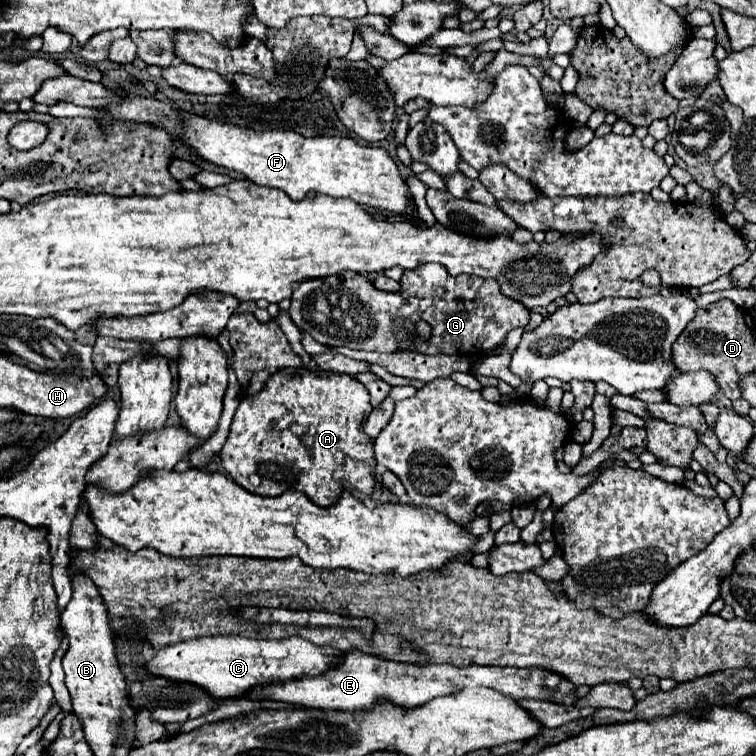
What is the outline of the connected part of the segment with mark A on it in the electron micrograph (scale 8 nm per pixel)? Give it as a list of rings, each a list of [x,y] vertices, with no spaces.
[[[285,368],[273,374],[261,392],[241,400],[233,416],[229,438],[219,454],[221,464],[241,488],[257,496],[281,496],[287,490],[299,490],[305,492],[313,504],[329,508],[339,502],[343,492],[349,492],[363,502],[373,494],[377,464],[373,440],[363,432],[369,408],[373,408],[369,404],[369,392],[353,376]]]

